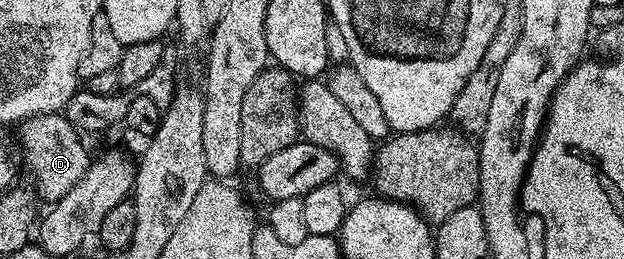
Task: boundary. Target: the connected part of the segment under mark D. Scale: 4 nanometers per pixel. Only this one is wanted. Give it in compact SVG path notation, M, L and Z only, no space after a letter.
M46 112L40 116L30 116L22 121L19 128L19 148L23 151L23 164L29 175L35 179L38 199L54 202L65 198L81 178L89 170L93 159L92 153L87 153L85 145L79 141L80 129L73 127L66 115L57 112Z

